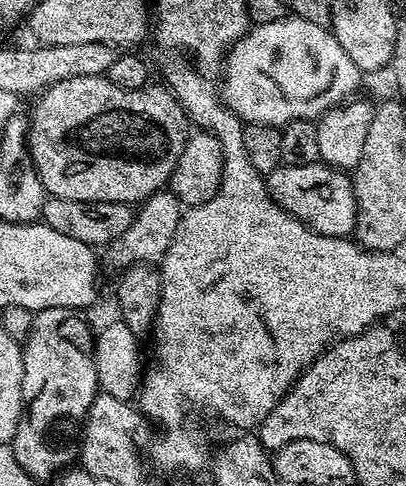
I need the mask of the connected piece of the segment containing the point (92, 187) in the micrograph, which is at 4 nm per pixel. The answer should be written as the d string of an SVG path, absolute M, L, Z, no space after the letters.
M106 75L65 78L38 97L40 100L35 109L29 112L27 150L48 197L69 198L77 202L121 202L135 206L170 181L177 158L181 158L181 150L185 150L189 121L170 87L155 83L148 83L147 87L137 90L121 90L121 86L113 86Z

